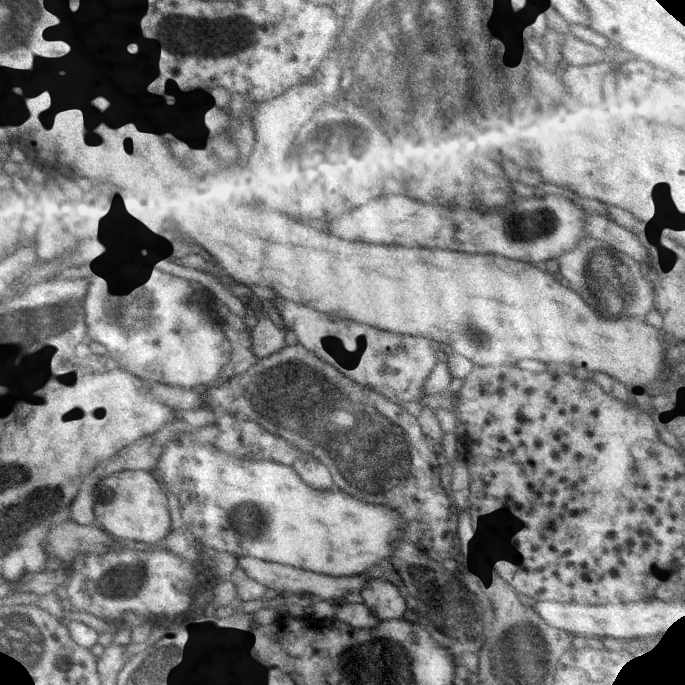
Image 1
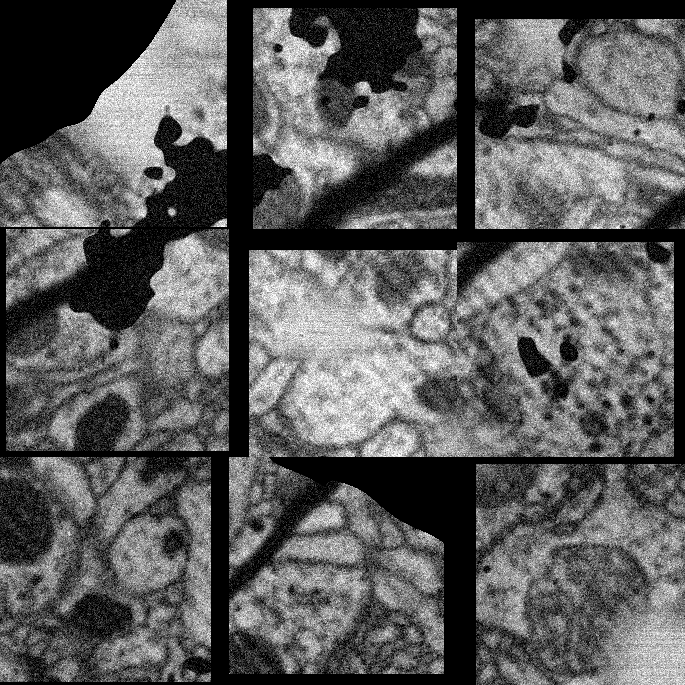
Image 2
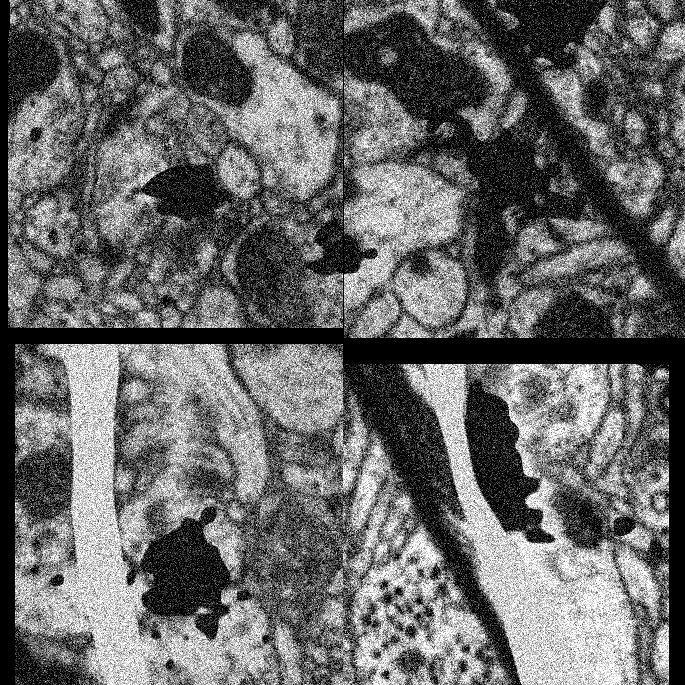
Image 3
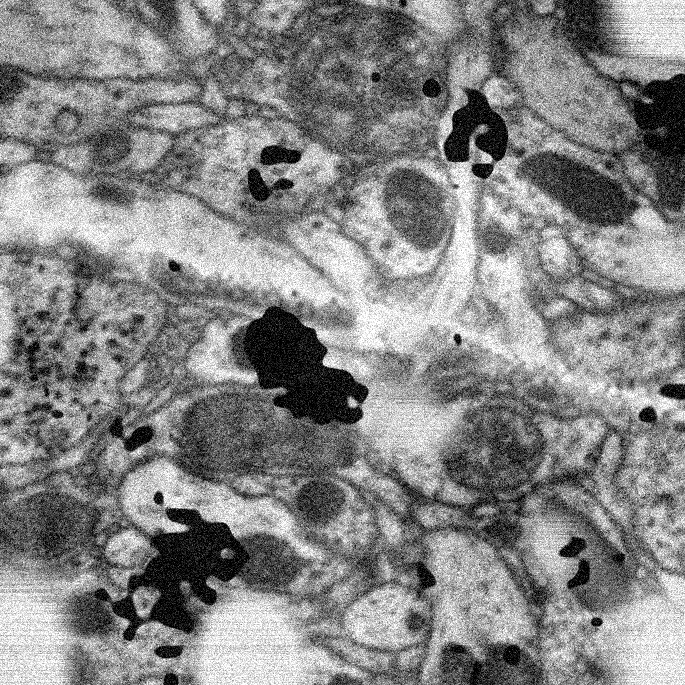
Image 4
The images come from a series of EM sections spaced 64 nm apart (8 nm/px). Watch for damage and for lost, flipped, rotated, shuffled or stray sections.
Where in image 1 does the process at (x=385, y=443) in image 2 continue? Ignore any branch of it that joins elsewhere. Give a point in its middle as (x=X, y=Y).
(x=382, y=598)

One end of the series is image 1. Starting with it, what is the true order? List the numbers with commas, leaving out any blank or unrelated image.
1, 4, 3, 2

